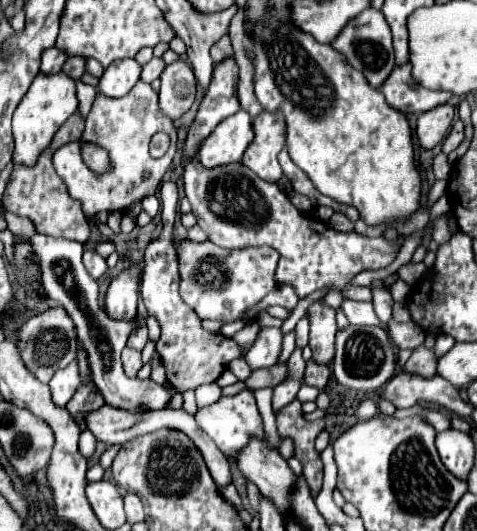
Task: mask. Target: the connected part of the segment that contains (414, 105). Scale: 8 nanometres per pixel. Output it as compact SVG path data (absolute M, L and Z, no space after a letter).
M410 64L396 66L392 70L392 74L388 76L388 80L382 84L380 92L386 96L386 102L392 108L396 108L404 114L406 112L420 114L420 112L432 110L440 104L446 104L452 96L446 92L434 92L434 90L426 90L424 86L418 86L412 78Z

